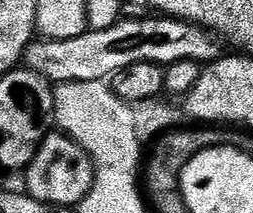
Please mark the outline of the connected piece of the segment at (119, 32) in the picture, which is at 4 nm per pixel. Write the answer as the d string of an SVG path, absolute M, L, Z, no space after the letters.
M149 16L144 19L125 19L112 28L104 28L104 32L87 30L80 36L72 36L72 40L35 40L26 50L25 69L44 76L51 84L63 82L101 82L113 79L120 68L129 68L131 64L156 64L163 68L177 62L200 62L209 64L223 57L224 39L215 30L206 30L195 22L185 22L182 18L165 16Z

